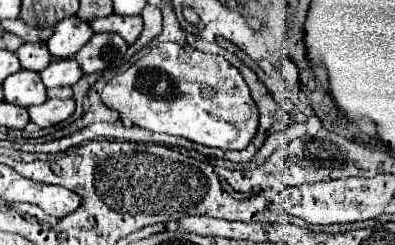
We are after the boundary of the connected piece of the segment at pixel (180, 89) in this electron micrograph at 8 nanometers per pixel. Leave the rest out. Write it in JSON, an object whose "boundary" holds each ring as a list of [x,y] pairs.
{"boundary":[[[164,43],[154,47],[148,55],[144,55],[138,63],[134,63],[124,73],[112,77],[102,91],[102,101],[132,119],[134,125],[154,131],[154,133],[168,133],[176,137],[190,139],[200,145],[218,147],[218,149],[244,149],[258,131],[258,107],[250,97],[248,85],[224,57],[206,55],[192,47],[182,47],[178,43]]]}

